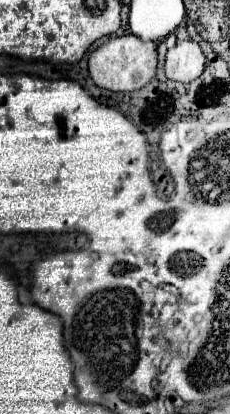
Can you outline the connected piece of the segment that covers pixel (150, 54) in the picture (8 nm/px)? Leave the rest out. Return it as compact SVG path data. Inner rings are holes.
M134 34L110 38L88 56L88 72L98 88L112 92L134 92L144 88L156 74L156 42L144 42Z

